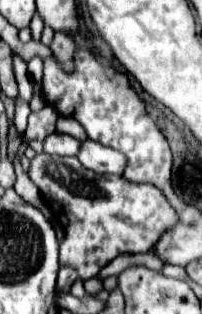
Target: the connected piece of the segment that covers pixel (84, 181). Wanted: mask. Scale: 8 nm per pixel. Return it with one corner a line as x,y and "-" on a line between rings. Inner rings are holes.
41,153
31,161
29,177
65,231
59,243
57,291
61,293
69,293
75,279
95,277
121,253
147,253
177,223
175,209
155,185
133,183
121,175
99,175
83,167
77,157

